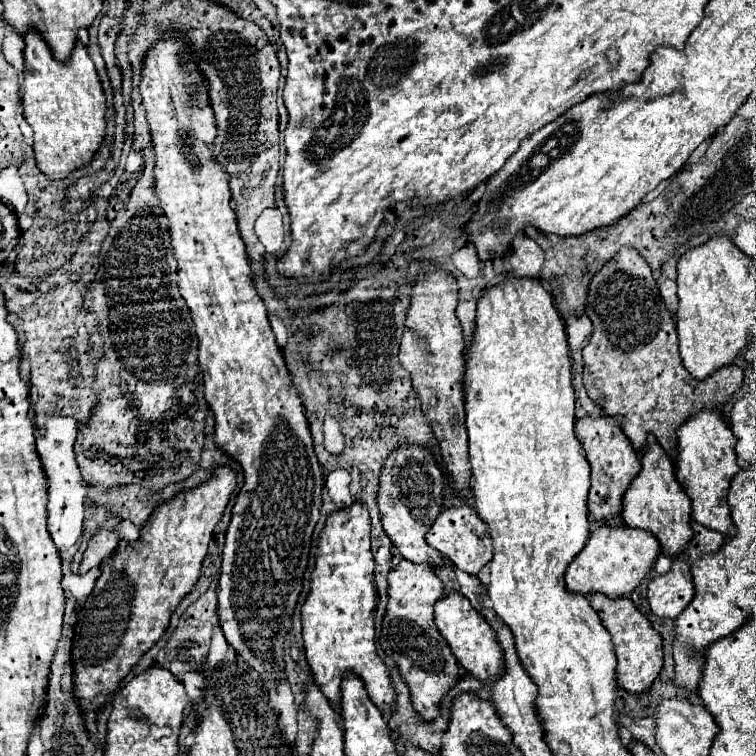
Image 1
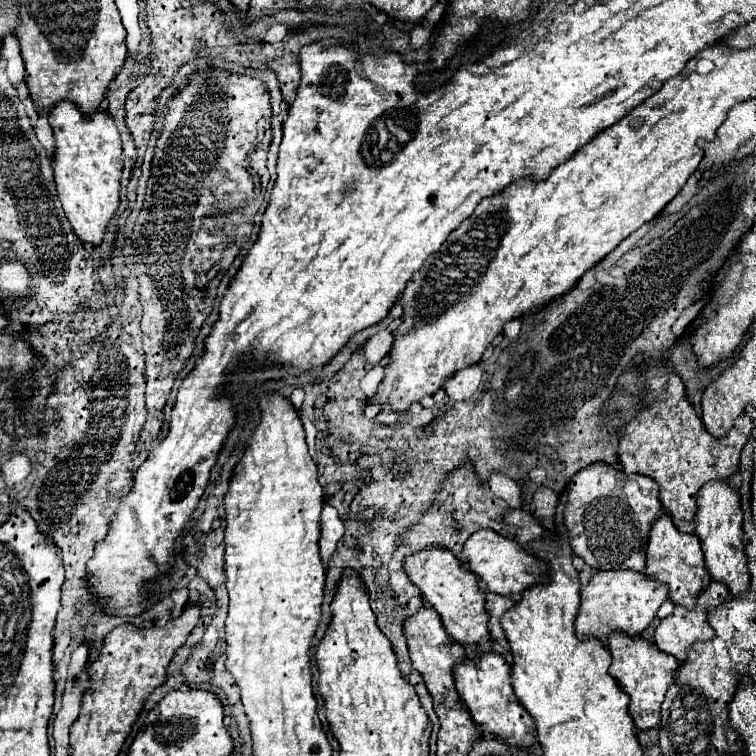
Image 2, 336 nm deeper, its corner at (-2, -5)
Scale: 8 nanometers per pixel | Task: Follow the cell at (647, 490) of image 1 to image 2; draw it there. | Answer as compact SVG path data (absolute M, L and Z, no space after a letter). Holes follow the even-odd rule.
M670 513L660 515L650 529L650 539L646 545L646 575L666 583L670 587L670 601L674 605L694 607L698 595L702 593L704 585L710 581L708 569L704 567L704 553L700 539L692 533L682 533L674 527Z

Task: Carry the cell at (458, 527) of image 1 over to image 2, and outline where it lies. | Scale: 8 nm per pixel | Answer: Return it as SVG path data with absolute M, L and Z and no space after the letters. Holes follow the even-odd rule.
M482 529L470 535L466 547L462 547L462 563L480 581L486 583L486 589L490 593L500 595L520 595L524 589L540 583L542 577L546 575L546 563L536 559L532 553L524 551L516 541L510 541L492 529Z

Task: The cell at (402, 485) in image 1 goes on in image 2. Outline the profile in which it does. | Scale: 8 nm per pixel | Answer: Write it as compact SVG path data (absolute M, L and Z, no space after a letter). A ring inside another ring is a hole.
M428 547L408 555L402 565L410 581L422 591L424 603L440 613L448 635L466 649L466 657L490 651L492 637L488 633L488 613L484 609L484 593L478 587L478 577L464 569L452 551L446 551L444 547Z

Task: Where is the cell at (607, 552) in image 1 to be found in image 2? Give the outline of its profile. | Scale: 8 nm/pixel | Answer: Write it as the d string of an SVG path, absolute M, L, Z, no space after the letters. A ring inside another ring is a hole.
M618 569L598 571L582 589L582 601L576 615L576 635L580 639L598 637L606 639L610 631L626 631L628 635L640 635L654 619L658 607L668 599L668 587L640 571Z

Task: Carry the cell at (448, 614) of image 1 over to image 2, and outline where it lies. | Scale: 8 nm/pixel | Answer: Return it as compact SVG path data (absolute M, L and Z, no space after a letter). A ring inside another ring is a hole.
M486 651L482 655L476 655L472 659L462 659L454 667L454 679L456 689L466 703L472 719L482 727L482 731L488 731L492 735L500 735L502 739L508 739L514 745L530 747L536 731L536 723L530 717L530 713L520 705L520 701L514 695L512 681L510 681L510 665L500 653Z

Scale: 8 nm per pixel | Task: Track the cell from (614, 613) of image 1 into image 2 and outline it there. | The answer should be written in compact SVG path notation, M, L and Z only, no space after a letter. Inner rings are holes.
M614 631L608 635L608 649L612 653L612 665L610 675L616 679L620 689L630 695L628 711L634 719L634 725L638 729L652 729L660 723L660 705L664 701L664 695L674 681L674 673L678 669L678 659L672 655L666 655L658 651L652 643L648 643L642 637L630 637L622 631Z

